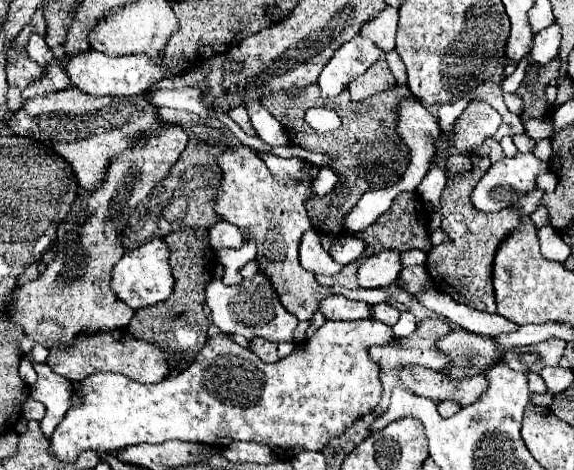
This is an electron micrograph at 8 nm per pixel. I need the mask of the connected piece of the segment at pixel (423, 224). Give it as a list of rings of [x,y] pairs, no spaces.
[[[412,191],[412,193],[400,193],[394,203],[390,205],[390,209],[380,215],[370,227],[366,227],[366,231],[358,233],[358,239],[364,239],[366,243],[366,251],[362,253],[362,257],[370,257],[374,253],[392,249],[392,251],[408,251],[408,249],[422,249],[422,251],[430,251],[430,237],[428,237],[428,213],[424,207],[424,201],[420,197],[420,193]]]

